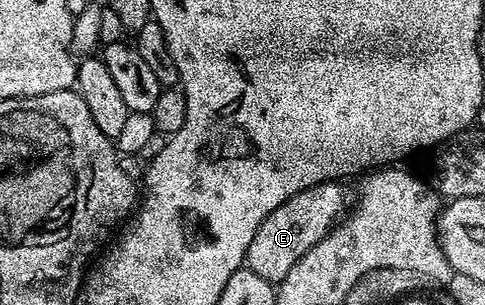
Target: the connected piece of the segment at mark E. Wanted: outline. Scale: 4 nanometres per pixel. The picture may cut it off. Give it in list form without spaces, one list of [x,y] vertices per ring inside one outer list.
[[[340,182],[315,184],[312,188],[294,194],[294,198],[282,202],[282,206],[271,212],[262,226],[258,226],[258,231],[246,250],[246,267],[258,274],[258,278],[266,278],[266,282],[279,285],[286,278],[290,266],[294,266],[298,258],[302,258],[302,254],[306,254],[306,250],[318,243],[345,215],[350,196],[348,200],[348,192],[344,187]]]

